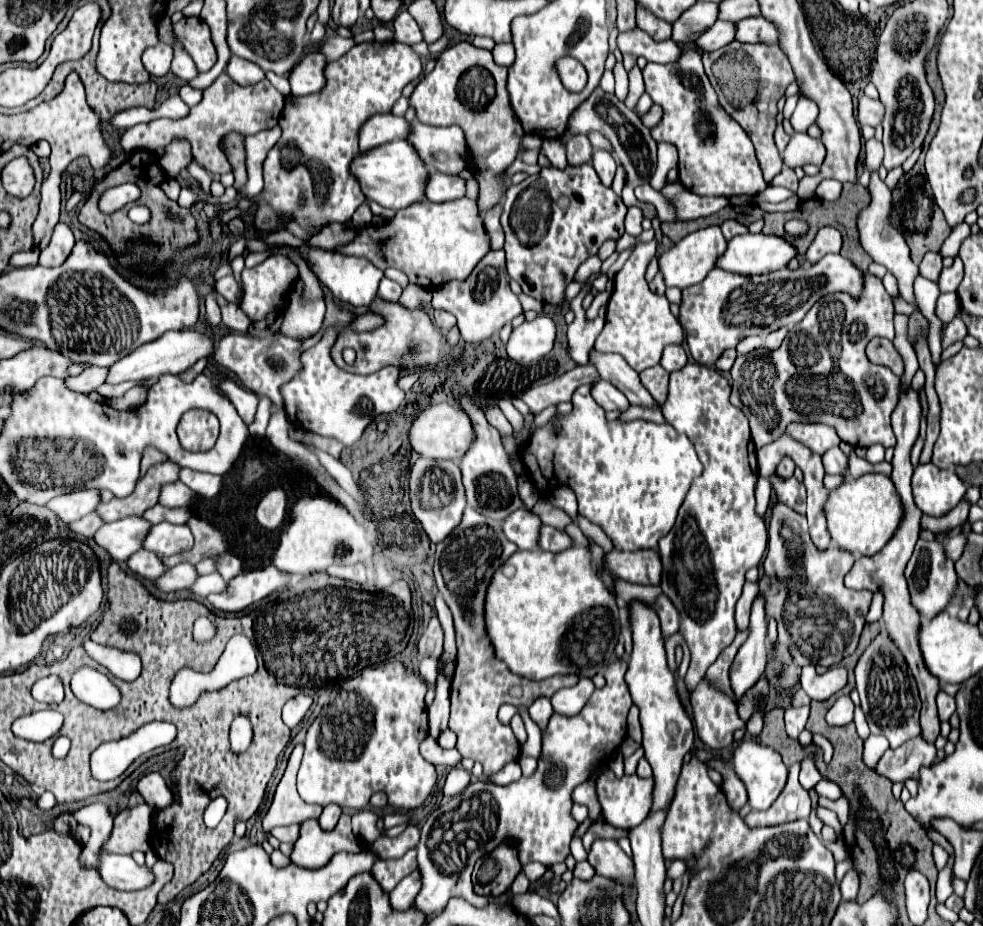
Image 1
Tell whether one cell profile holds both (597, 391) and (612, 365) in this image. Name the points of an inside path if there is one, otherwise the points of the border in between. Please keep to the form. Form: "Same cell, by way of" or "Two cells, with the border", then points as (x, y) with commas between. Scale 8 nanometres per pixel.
Two cells, with the border (599, 379), (607, 380), (610, 384), (616, 386), (620, 392), (624, 393), (624, 396), (630, 401), (631, 405)

